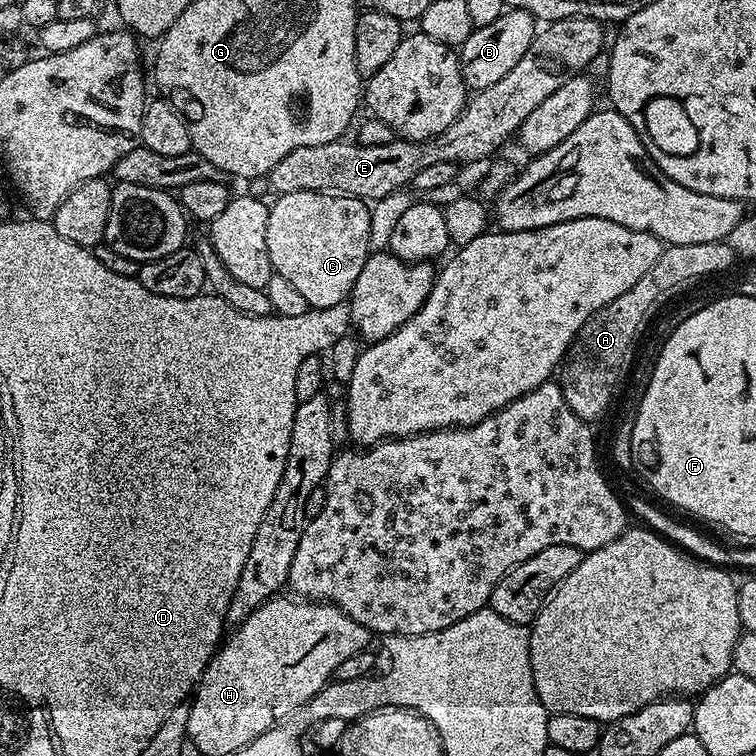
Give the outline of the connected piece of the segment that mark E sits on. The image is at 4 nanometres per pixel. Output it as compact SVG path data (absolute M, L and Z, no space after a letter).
M571 16L570 18L562 18L561 20L545 23L543 27L537 31L535 38L530 42L530 50L526 50L526 54L522 54L522 58L518 58L518 66L514 66L514 70L510 70L510 74L498 78L498 82L494 82L494 86L486 86L485 88L479 89L479 91L469 99L463 114L450 126L446 126L446 130L442 130L442 134L431 136L429 140L393 138L390 142L382 142L382 146L366 146L359 142L347 144L347 139L344 138L335 140L334 142L319 144L318 146L298 146L298 150L290 150L290 154L286 154L286 158L282 158L282 162L278 162L278 166L274 166L268 171L266 183L273 188L273 193L275 193L276 196L285 196L286 194L294 194L295 192L331 192L341 196L353 196L365 202L375 202L378 198L386 198L386 194L407 189L409 185L415 181L416 175L418 175L421 170L426 170L429 166L435 166L437 162L450 162L451 164L461 166L468 162L474 162L475 159L495 157L495 152L498 151L511 136L513 139L513 137L519 133L522 122L526 122L526 118L530 118L531 112L542 102L546 102L546 98L550 98L550 94L554 94L554 90L558 90L558 86L562 86L570 78L581 75L585 70L591 69L593 62L602 55L606 48L606 40L604 44L604 28L605 25L601 23L601 21L590 18L589 16Z

